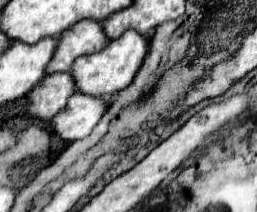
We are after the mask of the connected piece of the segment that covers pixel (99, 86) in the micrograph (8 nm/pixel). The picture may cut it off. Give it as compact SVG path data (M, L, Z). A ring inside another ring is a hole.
M136 30L124 32L120 38L108 42L108 46L104 46L104 50L88 54L84 58L78 58L72 64L70 74L72 74L72 80L76 82L76 90L82 94L92 94L92 96L106 96L106 94L114 94L118 90L124 90L134 80L138 68L142 66L146 52L148 52L148 38L146 36L138 34Z

